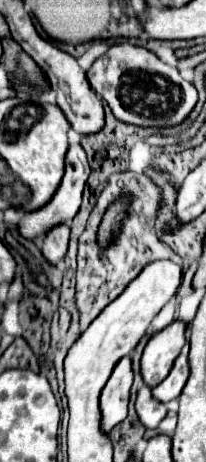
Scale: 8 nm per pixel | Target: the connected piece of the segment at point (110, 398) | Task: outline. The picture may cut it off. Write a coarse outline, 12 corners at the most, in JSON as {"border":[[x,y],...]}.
{"border":[[124,356],[100,396],[104,432],[128,414],[132,360]]}

